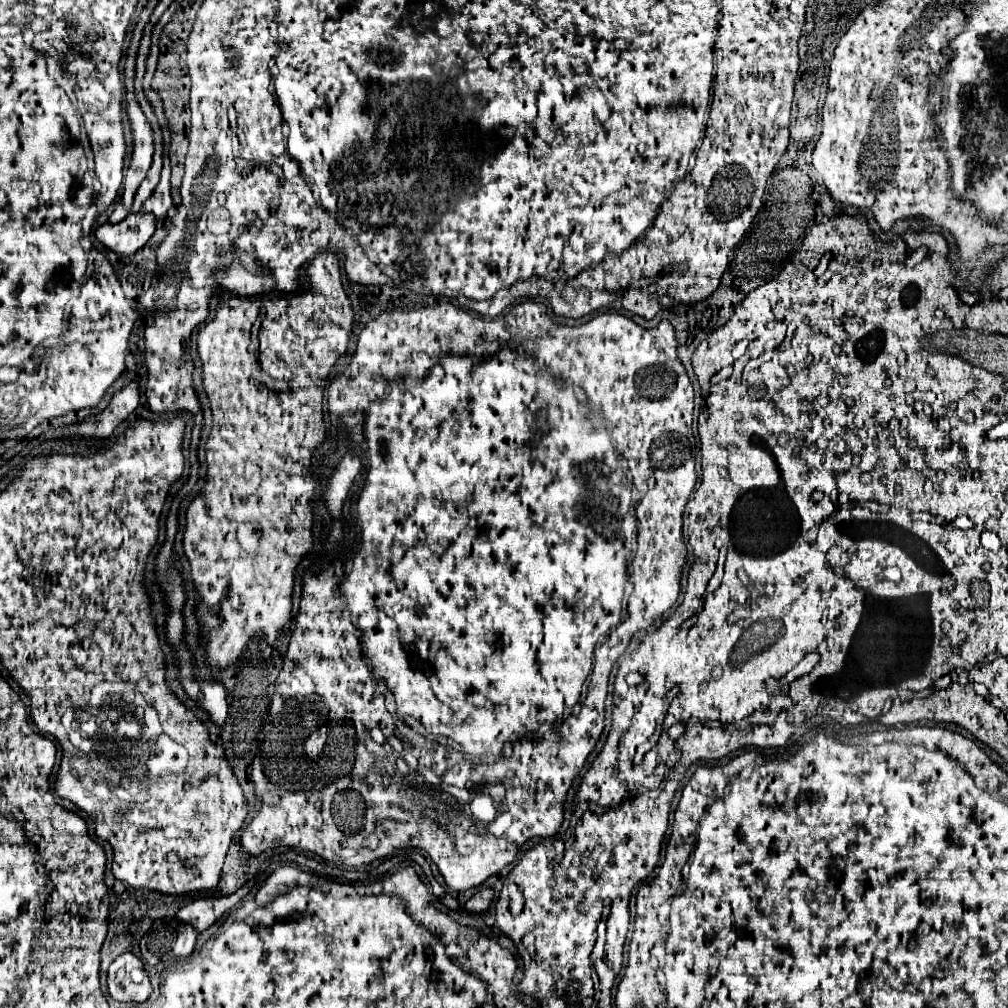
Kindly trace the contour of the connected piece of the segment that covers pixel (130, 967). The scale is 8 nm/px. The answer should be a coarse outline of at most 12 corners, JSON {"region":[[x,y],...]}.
{"region":[[120,955],[108,991],[120,1003],[144,1003],[152,985],[142,961]]}

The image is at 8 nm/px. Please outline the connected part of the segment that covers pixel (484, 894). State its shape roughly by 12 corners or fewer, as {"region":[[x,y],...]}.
{"region":[[480,889],[468,899],[466,909],[482,913],[490,907],[494,891]]}

